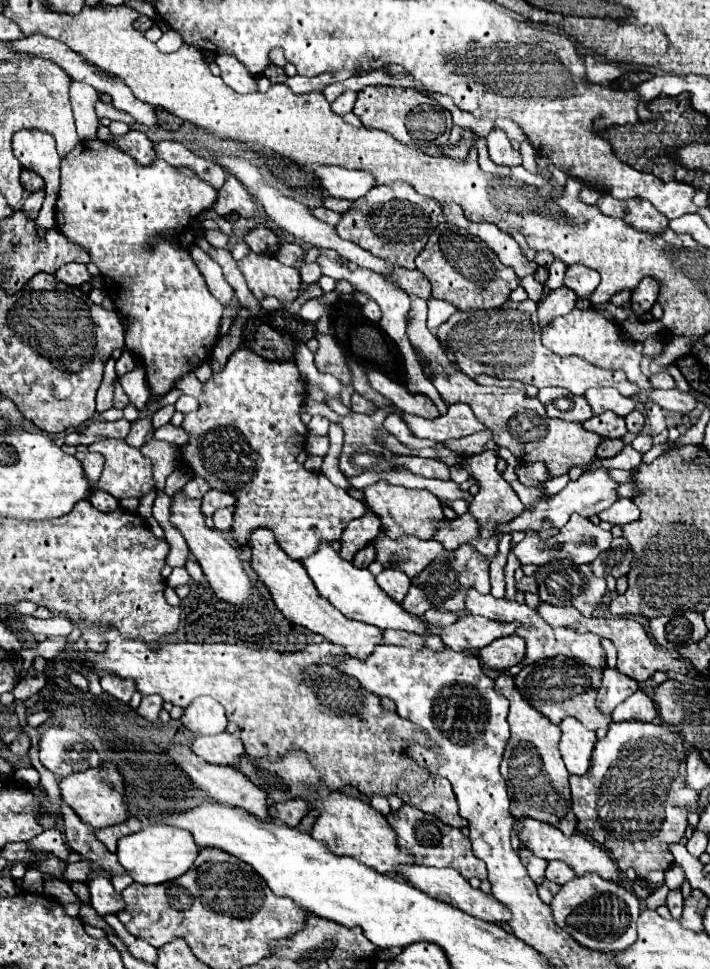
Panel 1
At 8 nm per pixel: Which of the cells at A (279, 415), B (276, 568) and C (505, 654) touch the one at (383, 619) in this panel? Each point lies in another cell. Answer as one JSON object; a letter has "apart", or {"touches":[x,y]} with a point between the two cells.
{"A":{"touches":[316,548]},"B":{"touches":[331,603]},"C":"apart"}

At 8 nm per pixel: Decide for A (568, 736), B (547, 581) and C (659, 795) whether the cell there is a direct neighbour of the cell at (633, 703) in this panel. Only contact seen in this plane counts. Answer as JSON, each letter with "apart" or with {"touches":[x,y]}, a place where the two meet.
{"A":"apart","B":"apart","C":{"touches":[634,720]}}

